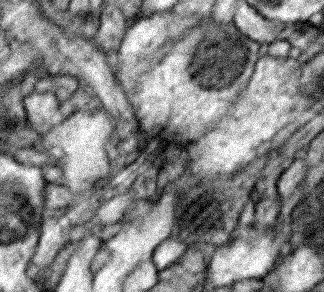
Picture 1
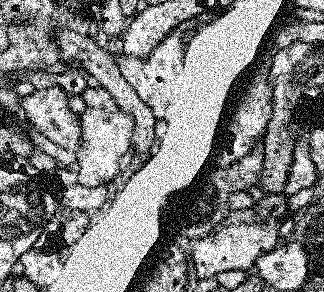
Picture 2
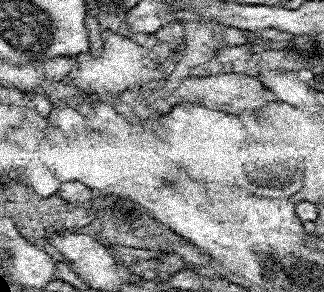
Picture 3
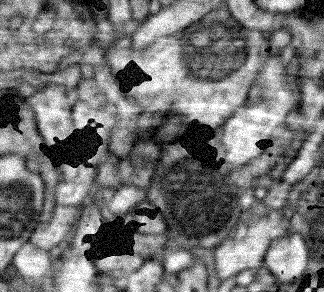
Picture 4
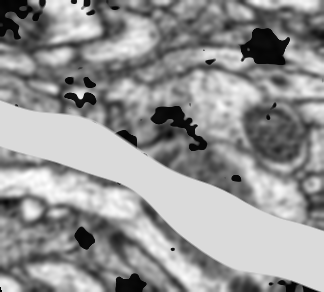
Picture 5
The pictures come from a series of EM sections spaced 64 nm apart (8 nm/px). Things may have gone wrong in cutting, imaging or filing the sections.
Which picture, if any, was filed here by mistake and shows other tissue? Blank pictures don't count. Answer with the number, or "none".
none

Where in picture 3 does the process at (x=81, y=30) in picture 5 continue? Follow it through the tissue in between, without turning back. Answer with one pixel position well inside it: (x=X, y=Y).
(x=32, y=16)

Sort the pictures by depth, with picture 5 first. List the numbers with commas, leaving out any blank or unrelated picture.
5, 3, 1, 2, 4

